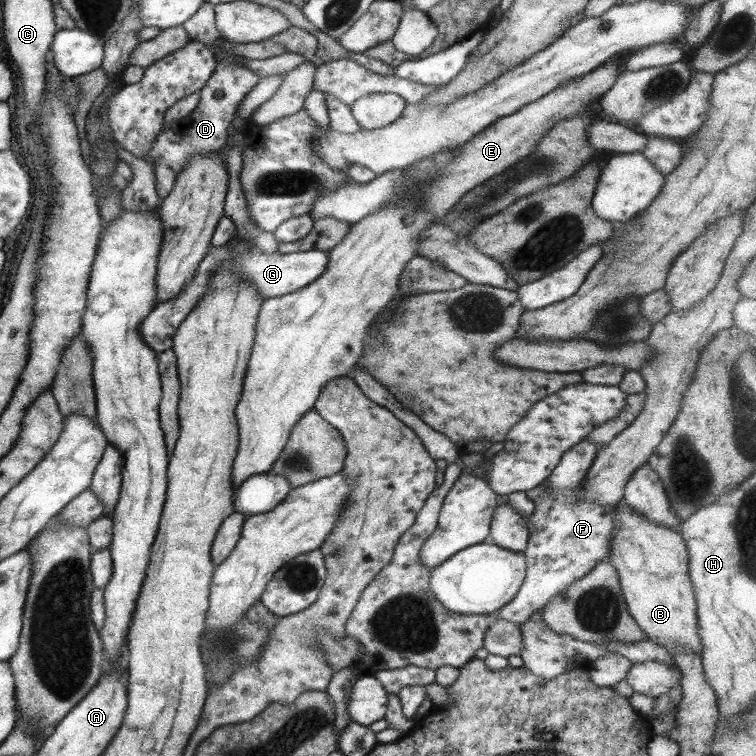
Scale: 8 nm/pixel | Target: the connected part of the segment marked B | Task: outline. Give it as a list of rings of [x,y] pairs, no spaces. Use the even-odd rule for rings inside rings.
[[[619,501],[614,507],[613,532],[609,540],[609,558],[618,576],[621,594],[627,610],[637,626],[653,643],[669,649],[687,649],[698,655],[701,643],[697,636],[696,603],[692,584],[688,575],[688,556],[683,538],[678,530],[663,528],[663,525],[651,522],[639,516],[625,501]]]

